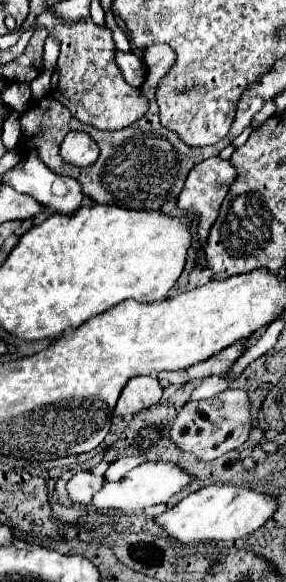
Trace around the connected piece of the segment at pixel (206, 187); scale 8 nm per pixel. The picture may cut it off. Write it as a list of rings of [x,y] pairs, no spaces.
[[[219,156],[215,158],[207,158],[203,162],[199,162],[187,176],[185,180],[185,188],[181,190],[179,194],[179,208],[183,212],[191,212],[199,218],[199,236],[201,236],[201,242],[205,242],[205,238],[209,236],[209,228],[213,226],[215,218],[219,216],[219,208],[221,208],[221,202],[223,198],[227,196],[231,184],[235,182],[237,178],[237,170],[231,166],[229,160],[221,160]]]

